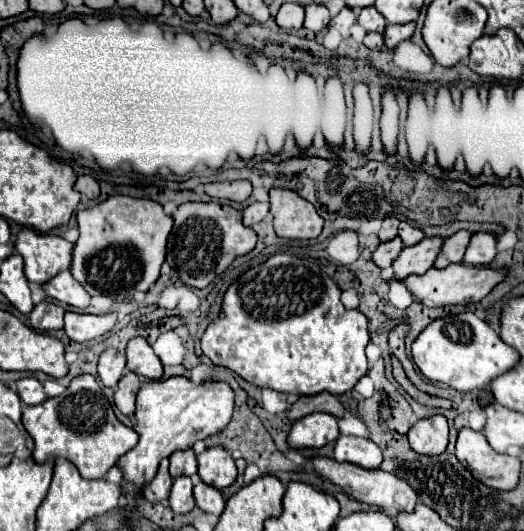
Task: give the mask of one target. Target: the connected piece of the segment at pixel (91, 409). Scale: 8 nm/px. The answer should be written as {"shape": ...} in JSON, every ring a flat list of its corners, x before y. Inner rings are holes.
{"shape":[[91,374,73,378,69,388,57,398,47,398,37,406,25,406,23,426,35,442,35,462,67,458,77,466,85,480,103,478,107,470,137,444,137,432,119,422,103,394,103,386]]}

